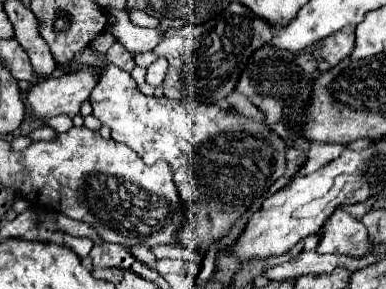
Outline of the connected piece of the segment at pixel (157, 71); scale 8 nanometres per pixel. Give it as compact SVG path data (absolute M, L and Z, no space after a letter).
M157 59L153 65L149 65L147 67L147 77L145 77L145 81L149 83L149 85L161 85L161 81L163 81L163 77L165 77L165 69L167 69L167 63L163 61L163 59Z

